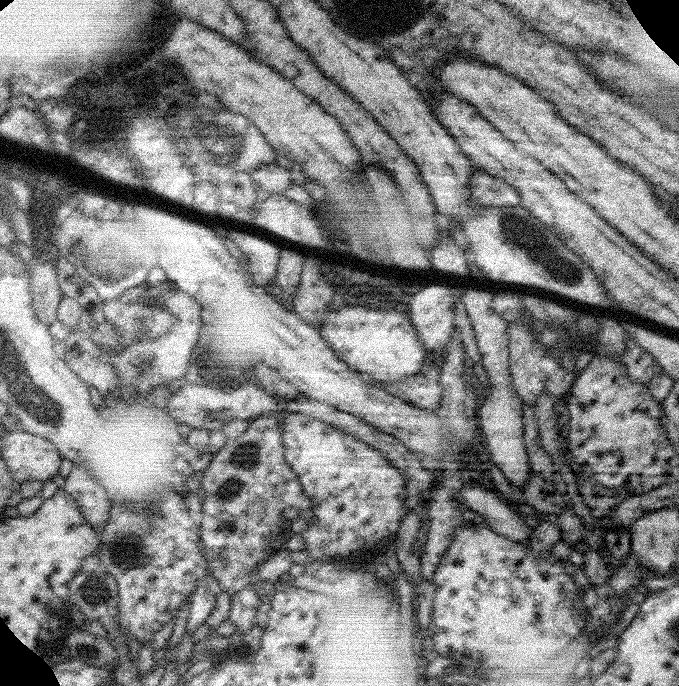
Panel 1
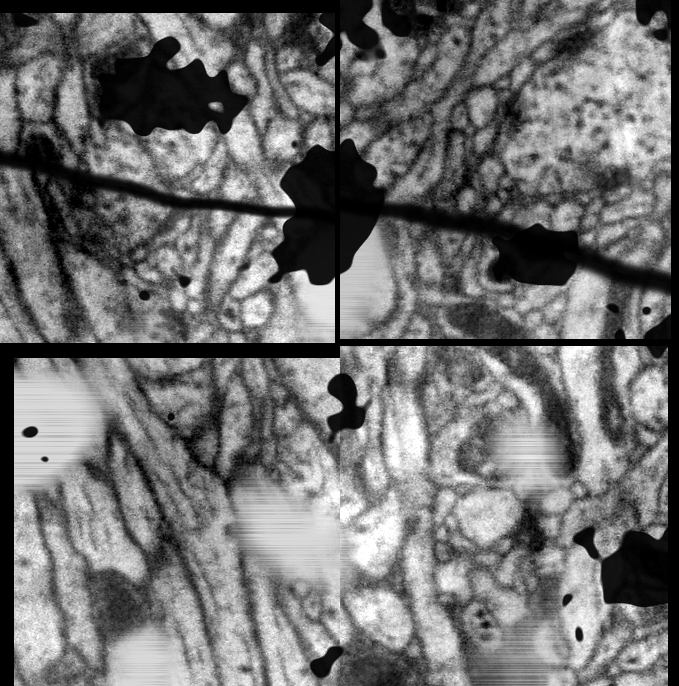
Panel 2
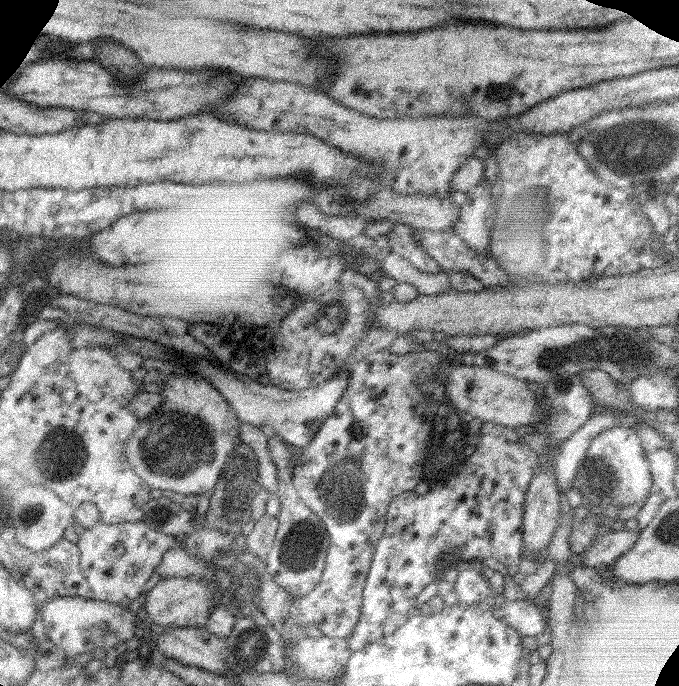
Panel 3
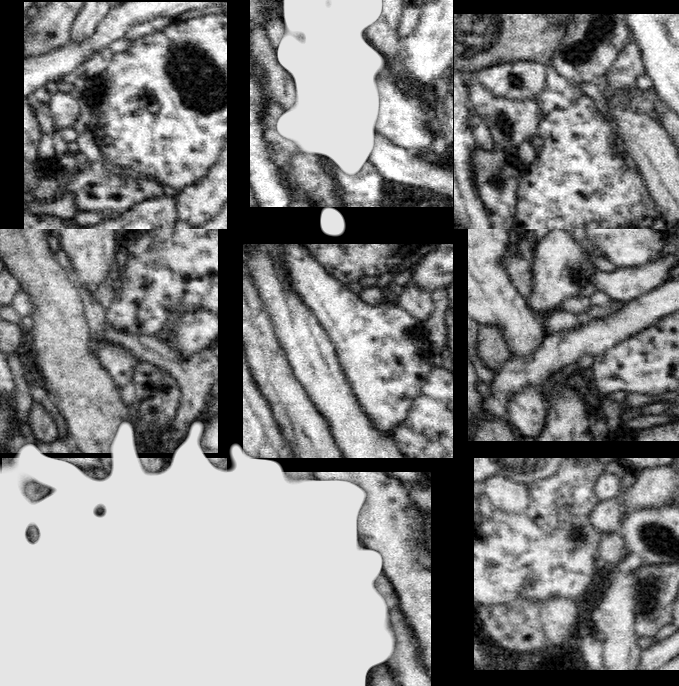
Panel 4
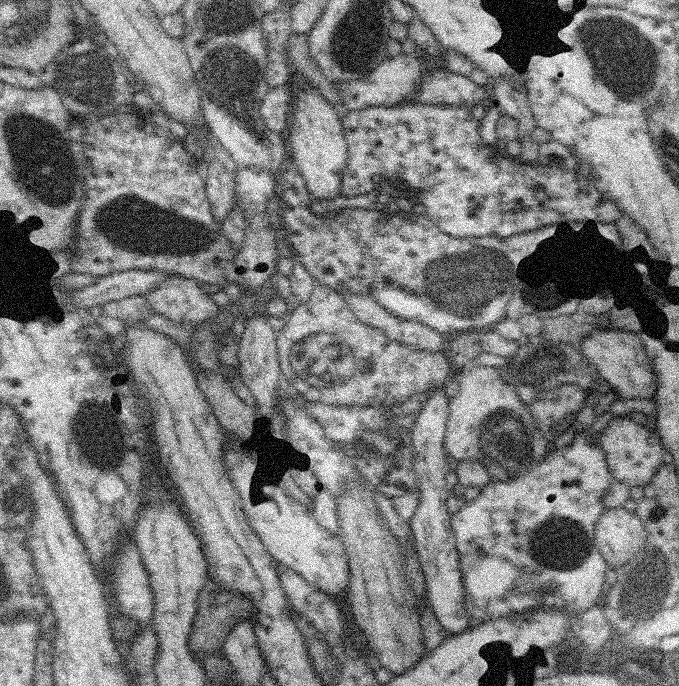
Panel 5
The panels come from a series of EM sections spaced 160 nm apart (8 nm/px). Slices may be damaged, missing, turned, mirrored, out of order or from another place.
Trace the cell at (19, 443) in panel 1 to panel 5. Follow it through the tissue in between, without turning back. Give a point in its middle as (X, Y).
(620, 357)

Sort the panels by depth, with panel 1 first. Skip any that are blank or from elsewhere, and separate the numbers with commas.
1, 2, 4, 3, 5

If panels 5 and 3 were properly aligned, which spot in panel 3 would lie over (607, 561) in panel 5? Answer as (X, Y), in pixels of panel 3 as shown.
(28, 492)

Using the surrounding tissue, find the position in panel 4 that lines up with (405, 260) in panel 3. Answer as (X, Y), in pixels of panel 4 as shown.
(1, 315)

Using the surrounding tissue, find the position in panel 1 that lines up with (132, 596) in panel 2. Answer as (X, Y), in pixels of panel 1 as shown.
(372, 20)

